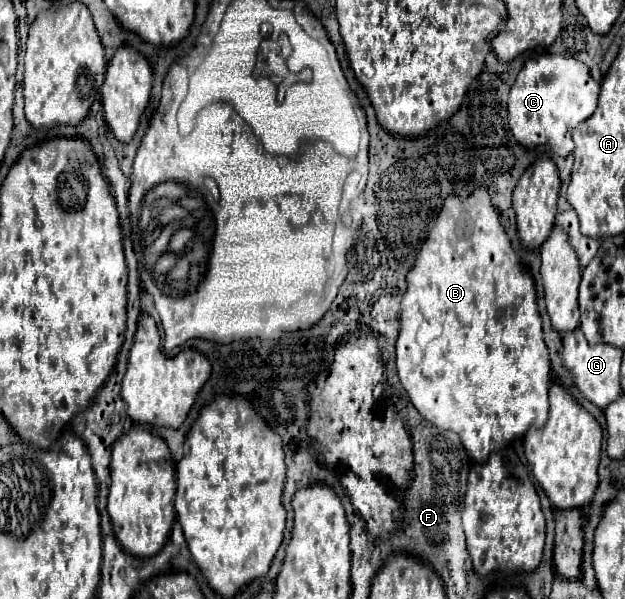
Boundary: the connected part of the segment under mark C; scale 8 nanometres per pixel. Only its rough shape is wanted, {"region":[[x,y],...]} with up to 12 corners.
{"region":[[572,57],[526,61],[508,95],[524,149],[574,151],[600,85]]}

